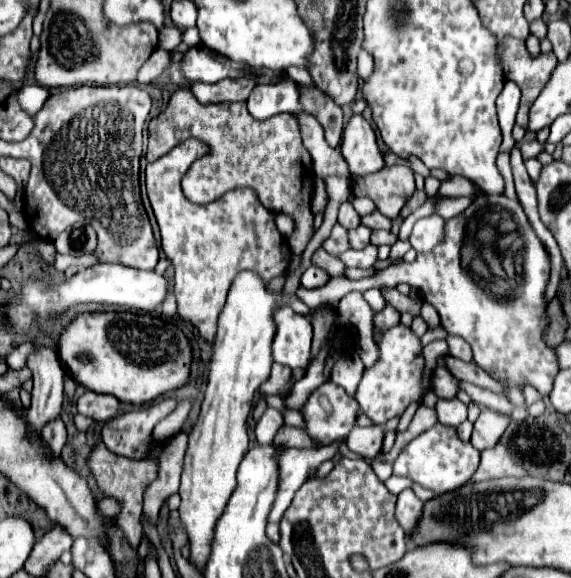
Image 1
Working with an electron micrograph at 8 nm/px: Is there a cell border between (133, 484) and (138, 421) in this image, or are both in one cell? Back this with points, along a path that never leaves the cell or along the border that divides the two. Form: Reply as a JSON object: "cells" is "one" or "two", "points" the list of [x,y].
{"cells":"two","points":[[101,441],[103,441],[103,443],[112,452],[119,453],[119,455],[128,458],[133,458],[136,460],[145,459]]}

